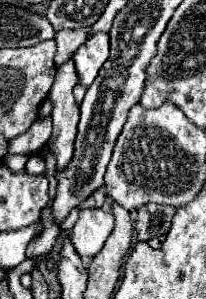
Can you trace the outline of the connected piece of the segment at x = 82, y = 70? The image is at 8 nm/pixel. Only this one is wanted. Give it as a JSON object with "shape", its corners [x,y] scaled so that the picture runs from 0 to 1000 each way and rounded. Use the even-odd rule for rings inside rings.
{"shape":[[[476,110],[447,117],[379,171],[359,177],[359,217],[379,244],[379,278],[408,291],[437,291],[437,278],[466,264],[485,224],[524,197],[524,110]]]}

